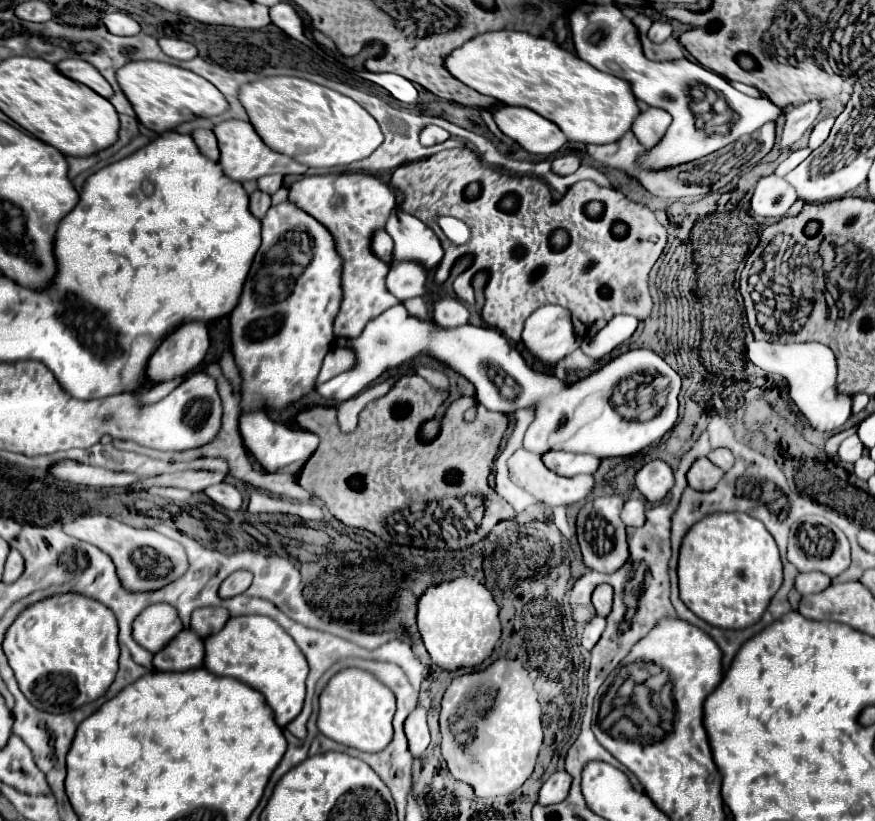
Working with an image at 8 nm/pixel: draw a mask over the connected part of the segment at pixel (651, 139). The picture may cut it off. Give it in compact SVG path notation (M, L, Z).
M649 107L633 123L633 133L649 149L649 147L655 147L661 141L661 137L669 129L669 125L671 125L671 115L667 111Z

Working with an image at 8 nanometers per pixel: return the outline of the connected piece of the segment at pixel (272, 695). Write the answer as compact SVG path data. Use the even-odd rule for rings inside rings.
M243 615L231 621L211 639L205 639L205 669L221 677L233 677L265 695L279 727L287 727L303 709L307 661L293 639L269 617Z

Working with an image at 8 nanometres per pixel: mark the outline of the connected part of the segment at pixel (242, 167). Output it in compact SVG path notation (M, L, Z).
M223 121L223 123L215 125L213 133L215 133L217 143L219 143L219 151L221 151L219 163L223 167L223 173L233 181L243 183L243 181L249 181L249 179L259 179L263 175L271 175L271 173L303 175L307 171L307 167L297 163L295 159L269 149L249 121Z

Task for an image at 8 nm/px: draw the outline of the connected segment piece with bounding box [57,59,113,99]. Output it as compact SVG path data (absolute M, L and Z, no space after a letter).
M65 59L65 61L59 61L57 69L65 77L69 77L69 79L81 83L81 85L87 85L89 89L93 89L97 95L101 95L105 99L109 99L113 95L111 85L99 75L99 71L95 67L91 67L83 59Z

